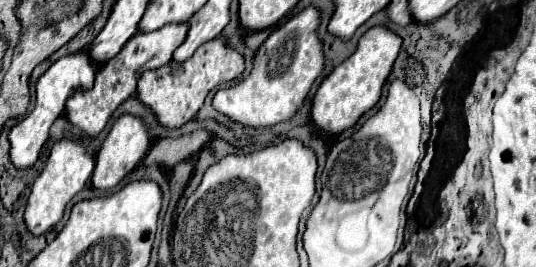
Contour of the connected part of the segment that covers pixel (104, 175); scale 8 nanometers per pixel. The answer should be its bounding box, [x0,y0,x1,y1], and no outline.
[92,113,150,191]

